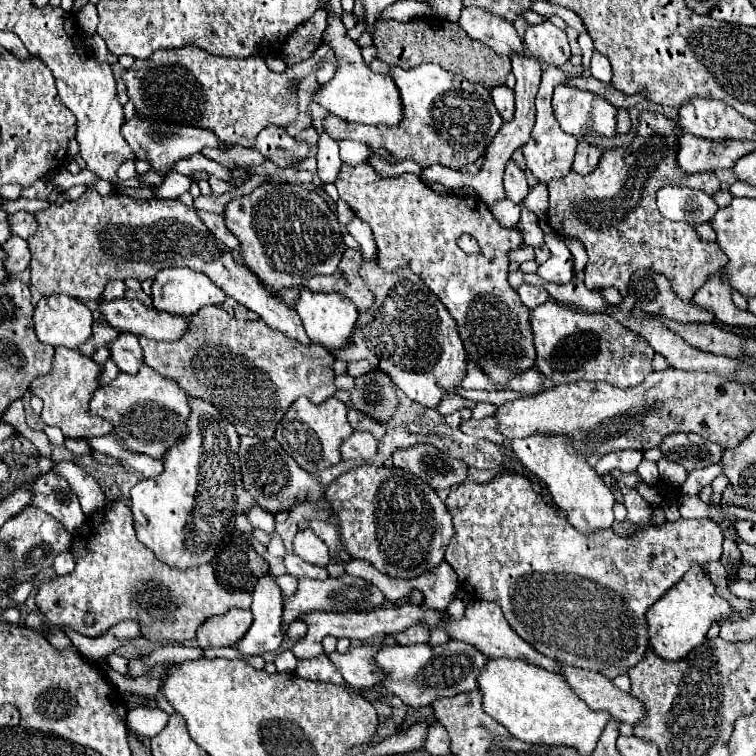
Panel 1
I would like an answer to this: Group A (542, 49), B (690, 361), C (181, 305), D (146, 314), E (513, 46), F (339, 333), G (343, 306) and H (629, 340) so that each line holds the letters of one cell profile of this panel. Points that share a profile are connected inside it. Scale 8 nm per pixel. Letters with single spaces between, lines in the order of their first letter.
A
B
C
D
E
F G
H

